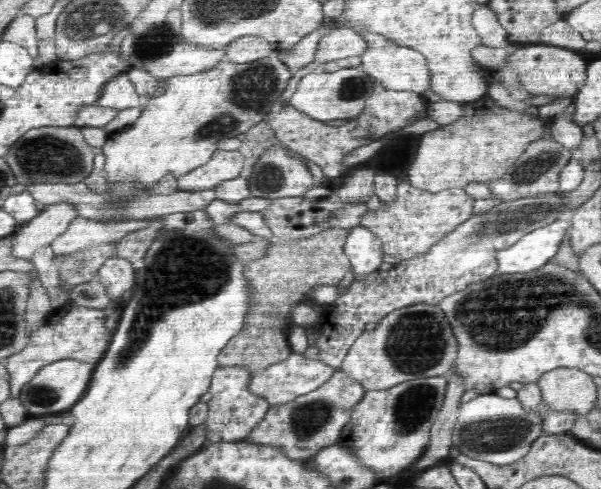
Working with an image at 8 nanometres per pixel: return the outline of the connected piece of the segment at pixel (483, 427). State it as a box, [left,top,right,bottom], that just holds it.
[452,394,545,465]

